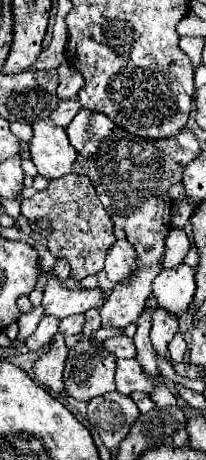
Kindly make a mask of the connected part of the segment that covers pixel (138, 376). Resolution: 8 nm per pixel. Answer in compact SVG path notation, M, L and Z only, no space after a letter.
M117 360L115 384L117 384L117 392L121 394L131 394L135 390L151 394L155 390L153 378L147 376L135 360Z

